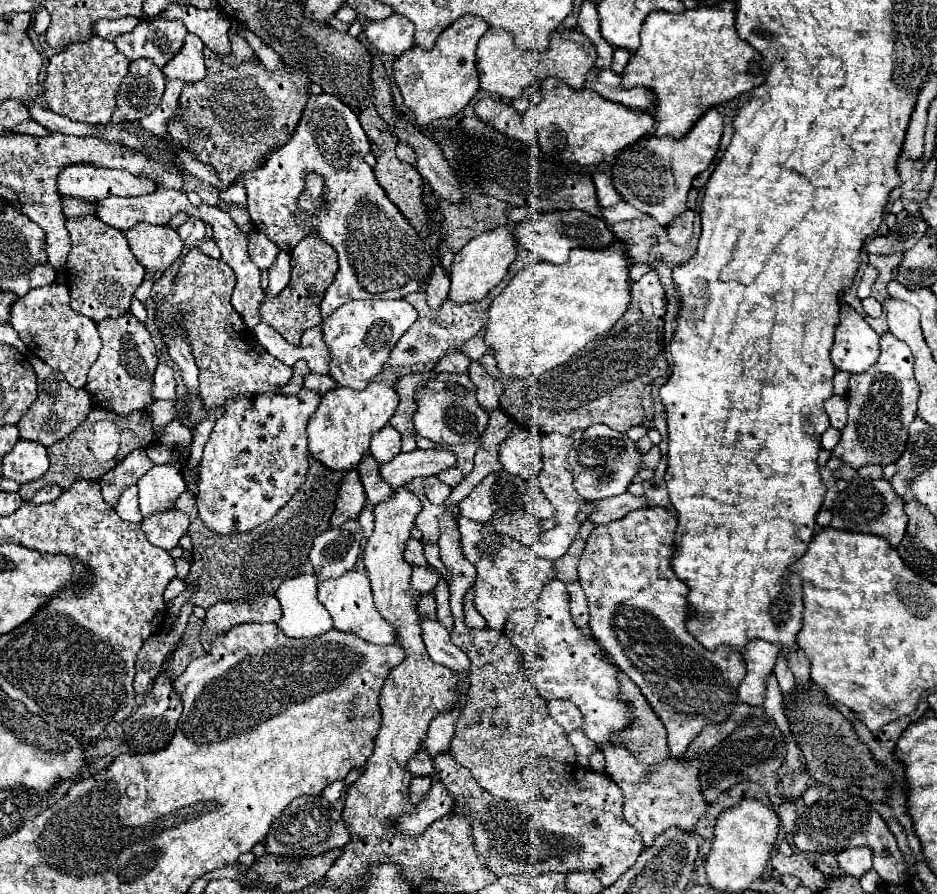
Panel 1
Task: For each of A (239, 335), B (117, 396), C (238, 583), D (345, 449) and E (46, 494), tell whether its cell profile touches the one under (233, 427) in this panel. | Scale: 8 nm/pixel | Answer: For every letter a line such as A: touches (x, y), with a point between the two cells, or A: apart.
A: touches (250, 393)
B: apart
C: touches (270, 518)
D: touches (306, 426)
E: apart

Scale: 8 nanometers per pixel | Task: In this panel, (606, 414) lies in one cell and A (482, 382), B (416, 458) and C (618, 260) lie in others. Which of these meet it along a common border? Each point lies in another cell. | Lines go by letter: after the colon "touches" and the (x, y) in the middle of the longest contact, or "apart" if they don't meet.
A: touches (502, 392)
B: apart
C: touches (583, 347)

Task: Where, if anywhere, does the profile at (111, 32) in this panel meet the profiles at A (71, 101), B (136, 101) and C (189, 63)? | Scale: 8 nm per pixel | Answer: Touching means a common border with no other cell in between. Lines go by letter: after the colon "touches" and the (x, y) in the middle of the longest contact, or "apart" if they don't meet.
A: touches (103, 38)
B: apart
C: apart

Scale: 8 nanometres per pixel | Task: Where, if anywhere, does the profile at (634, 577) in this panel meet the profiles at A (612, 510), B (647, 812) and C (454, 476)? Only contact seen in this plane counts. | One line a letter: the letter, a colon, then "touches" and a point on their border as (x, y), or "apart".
A: touches (624, 516)
B: touches (676, 758)
C: apart

